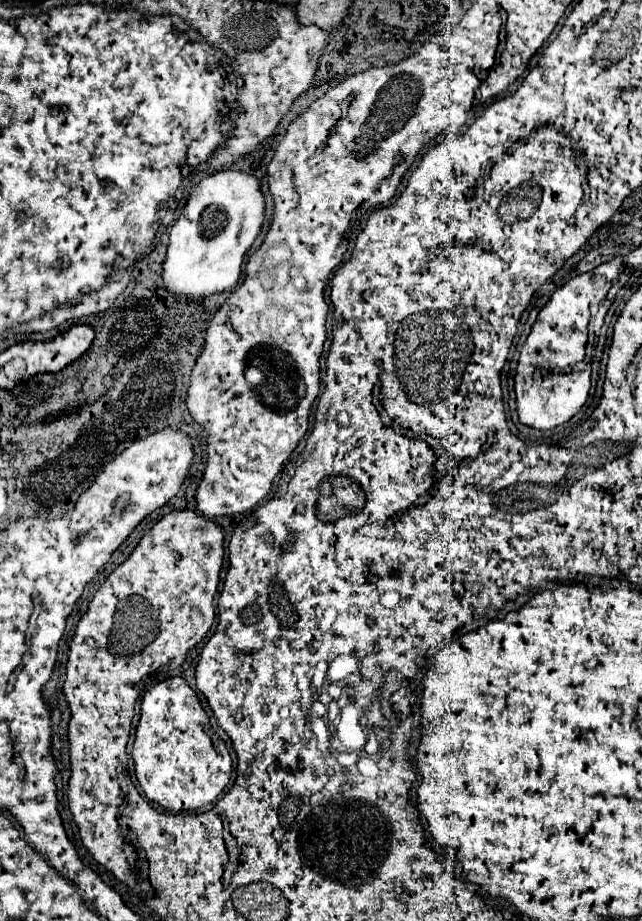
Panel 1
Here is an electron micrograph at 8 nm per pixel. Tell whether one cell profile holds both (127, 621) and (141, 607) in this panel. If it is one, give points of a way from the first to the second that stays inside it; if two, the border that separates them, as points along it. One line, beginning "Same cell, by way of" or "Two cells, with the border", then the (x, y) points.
Same cell, by way of (130, 611)

